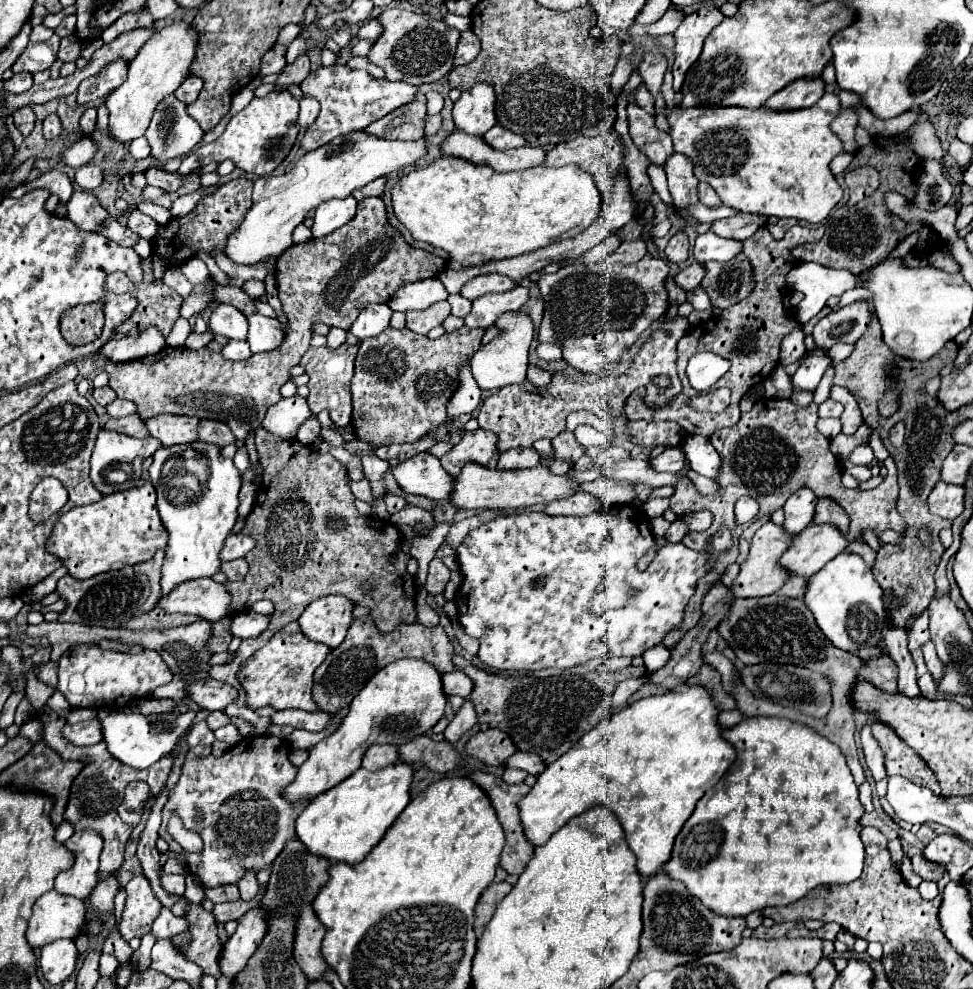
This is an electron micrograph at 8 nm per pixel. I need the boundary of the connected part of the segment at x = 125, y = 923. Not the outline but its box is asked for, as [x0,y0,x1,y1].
[120,874,162,938]

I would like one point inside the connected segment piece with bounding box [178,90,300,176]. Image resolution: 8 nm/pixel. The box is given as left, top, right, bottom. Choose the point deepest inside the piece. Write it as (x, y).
(258, 138)

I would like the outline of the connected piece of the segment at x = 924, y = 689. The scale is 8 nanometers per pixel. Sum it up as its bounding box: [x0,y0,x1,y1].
[918,672,940,698]

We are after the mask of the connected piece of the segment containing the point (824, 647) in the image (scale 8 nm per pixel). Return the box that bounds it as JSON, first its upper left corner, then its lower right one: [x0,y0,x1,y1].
[718,594,864,784]

